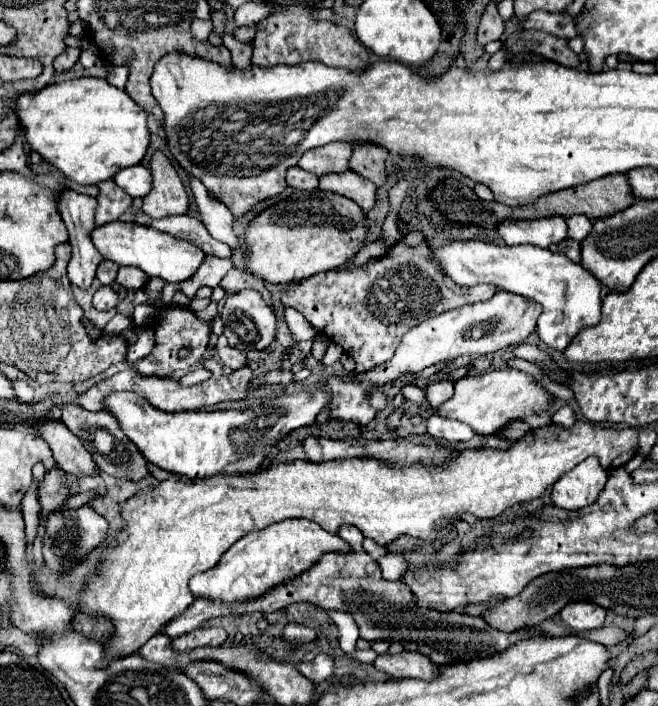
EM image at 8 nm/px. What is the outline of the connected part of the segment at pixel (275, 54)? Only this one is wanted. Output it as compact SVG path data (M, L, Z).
M295 4L289 8L273 8L275 14L271 18L265 18L257 26L257 36L253 40L255 50L251 62L257 66L277 66L277 64L301 64L307 60L319 60L327 66L339 66L347 70L363 70L369 62L367 50L363 44L359 44L349 28L335 26L333 22L325 20L313 20L311 8L305 4Z

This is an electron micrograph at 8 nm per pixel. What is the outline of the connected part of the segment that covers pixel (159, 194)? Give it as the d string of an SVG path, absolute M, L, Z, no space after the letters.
M155 152L151 158L151 174L153 190L143 198L143 212L151 218L187 214L189 196L185 192L185 186L173 164L161 152Z

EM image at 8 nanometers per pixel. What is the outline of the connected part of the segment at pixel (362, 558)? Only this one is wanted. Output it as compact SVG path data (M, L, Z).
M343 526L339 536L353 548L353 556L341 556L339 552L329 552L329 556L323 556L309 572L301 572L297 580L289 580L289 584L283 584L281 588L273 588L273 592L265 592L265 596L257 596L257 600L251 600L249 604L241 604L241 608L221 608L221 604L209 604L209 600L197 600L193 606L189 606L179 618L169 622L163 632L167 632L169 638L177 638L185 632L191 632L199 626L203 626L211 618L223 618L223 616L241 616L251 612L277 612L281 608L287 608L295 602L311 602L325 610L343 610L351 612L361 638L371 642L379 638L391 638L393 642L401 642L405 650L415 650L425 654L435 664L457 664L467 662L471 658L489 656L499 650L505 650L511 646L509 632L497 632L495 628L489 628L481 616L465 616L459 612L437 612L429 608L419 608L413 604L413 594L409 586L405 586L401 580L387 582L381 578L379 564L363 550L363 536L357 532L355 526Z

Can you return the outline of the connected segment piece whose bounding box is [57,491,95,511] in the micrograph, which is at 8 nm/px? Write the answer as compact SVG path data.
M89 491L87 493L83 494L76 494L68 498L64 505L57 511L65 511L68 509L77 509L81 507L82 505L86 504L90 500L93 499L95 493L93 491Z

